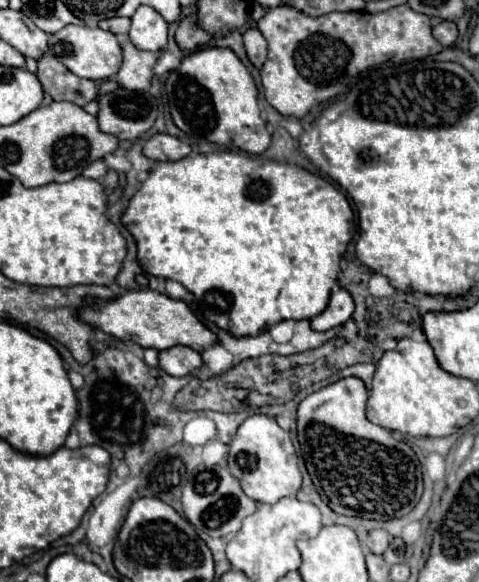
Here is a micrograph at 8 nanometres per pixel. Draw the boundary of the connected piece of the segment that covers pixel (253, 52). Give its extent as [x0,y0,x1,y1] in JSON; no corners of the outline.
[244,28,266,68]

